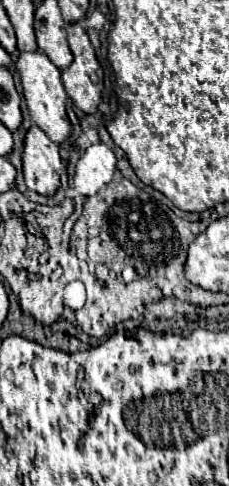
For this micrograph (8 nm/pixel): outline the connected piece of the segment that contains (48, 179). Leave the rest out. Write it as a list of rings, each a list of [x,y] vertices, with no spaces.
[[[31,127],[23,151],[25,185],[39,195],[55,195],[61,177],[59,145],[53,143],[39,127]]]

